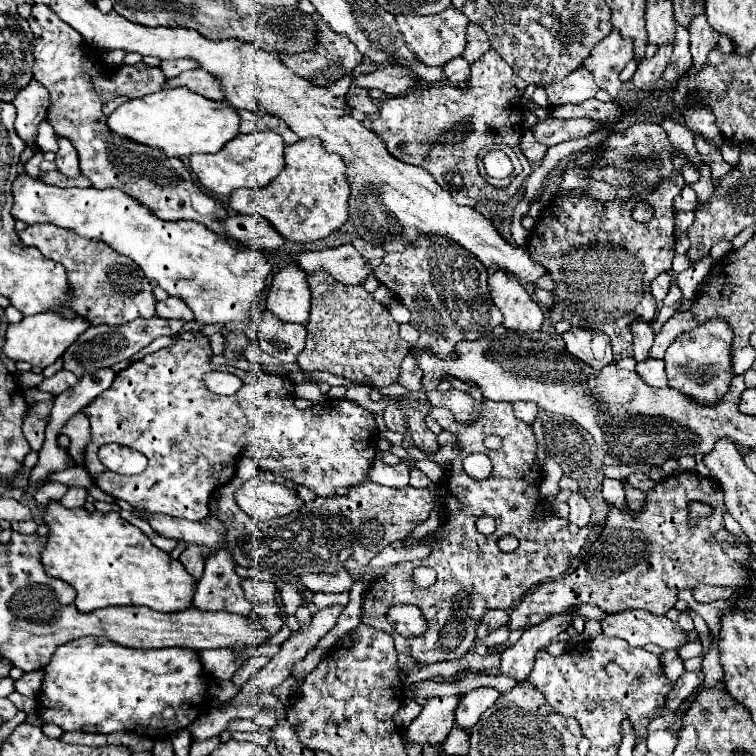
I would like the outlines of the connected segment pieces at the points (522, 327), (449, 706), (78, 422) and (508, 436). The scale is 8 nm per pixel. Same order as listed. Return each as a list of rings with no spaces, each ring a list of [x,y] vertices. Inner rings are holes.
[[[497,270],[487,278],[493,304],[503,314],[503,326],[517,332],[535,332],[541,328],[545,314],[531,300],[527,290],[513,274]]]
[[[441,696],[429,698],[423,712],[407,728],[405,738],[419,744],[441,744],[445,742],[449,730],[453,728],[453,712],[461,696]]]
[[[77,414],[77,416],[71,416],[67,420],[67,424],[61,428],[61,434],[69,436],[71,440],[71,446],[69,446],[69,454],[75,458],[75,462],[79,466],[83,466],[83,452],[85,452],[85,446],[89,442],[89,420],[85,414]]]
[[[483,400],[483,412],[479,414],[481,418],[475,424],[465,424],[465,422],[457,422],[453,420],[451,412],[445,412],[443,408],[433,408],[431,416],[443,426],[443,430],[453,432],[459,438],[461,444],[461,454],[451,462],[453,464],[453,476],[445,476],[445,480],[439,484],[439,494],[441,500],[445,504],[445,522],[441,524],[439,532],[441,532],[441,540],[433,544],[431,548],[431,556],[427,560],[423,560],[423,564],[417,564],[417,560],[413,562],[401,562],[397,566],[391,566],[381,578],[377,578],[369,590],[363,596],[363,622],[375,630],[383,630],[387,634],[393,636],[395,640],[395,650],[399,654],[407,654],[413,660],[417,660],[419,664],[435,664],[435,662],[443,662],[443,660],[455,660],[461,658],[465,652],[469,652],[469,648],[473,646],[475,640],[475,628],[477,622],[481,620],[481,616],[487,610],[499,608],[499,610],[509,610],[513,608],[533,586],[549,582],[549,580],[557,580],[561,578],[571,562],[579,556],[581,548],[587,542],[587,534],[589,528],[581,528],[577,534],[569,532],[569,522],[557,516],[547,516],[545,520],[533,520],[533,512],[537,512],[539,506],[543,506],[543,500],[539,498],[539,478],[541,478],[541,468],[535,462],[535,450],[537,450],[537,442],[535,442],[535,434],[531,430],[531,426],[527,426],[525,422],[517,420],[513,414],[513,406],[511,404],[497,404],[497,402],[489,402]],[[487,436],[499,436],[503,440],[501,448],[497,450],[489,450],[485,448],[483,440]],[[481,452],[485,456],[491,458],[491,466],[493,472],[489,478],[485,480],[473,480],[465,474],[461,462],[465,456]],[[479,516],[491,516],[497,522],[497,530],[491,536],[483,536],[477,532],[475,528],[475,520]],[[503,536],[515,536],[519,540],[519,548],[515,552],[501,552],[497,546],[497,540]],[[417,566],[431,566],[437,572],[437,582],[429,588],[417,588],[411,580],[411,574]],[[395,604],[413,604],[419,606],[425,620],[427,620],[427,630],[421,636],[401,636],[399,632],[391,630],[391,626],[387,624],[387,610]]]

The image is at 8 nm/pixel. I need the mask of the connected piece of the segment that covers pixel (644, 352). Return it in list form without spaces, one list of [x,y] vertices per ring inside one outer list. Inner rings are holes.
[[[635,320],[631,324],[631,330],[633,330],[633,338],[635,338],[635,342],[633,342],[633,358],[637,362],[643,362],[643,360],[649,358],[649,348],[653,346],[653,332],[651,332],[649,324],[639,322],[639,320]]]

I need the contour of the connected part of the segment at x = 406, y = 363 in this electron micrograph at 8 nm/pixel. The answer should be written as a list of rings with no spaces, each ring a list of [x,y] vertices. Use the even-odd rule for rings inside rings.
[[[409,352],[409,354],[403,358],[403,364],[401,364],[399,384],[405,386],[409,392],[417,392],[423,389],[419,387],[422,378],[423,372],[417,368],[417,360],[413,360],[413,352]]]

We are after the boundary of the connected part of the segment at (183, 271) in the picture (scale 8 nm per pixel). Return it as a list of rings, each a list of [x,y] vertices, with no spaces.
[[[19,174],[13,182],[13,198],[15,204],[11,212],[25,224],[55,224],[59,228],[69,228],[79,236],[103,240],[115,252],[135,260],[149,280],[155,280],[169,296],[181,298],[193,310],[197,322],[227,324],[231,330],[225,334],[227,358],[237,354],[245,356],[249,346],[245,328],[257,312],[257,294],[265,290],[267,278],[273,270],[275,260],[271,252],[257,248],[239,250],[237,244],[227,240],[223,234],[197,222],[159,220],[147,206],[121,190],[57,188],[41,182],[39,178],[31,178],[29,174]]]

